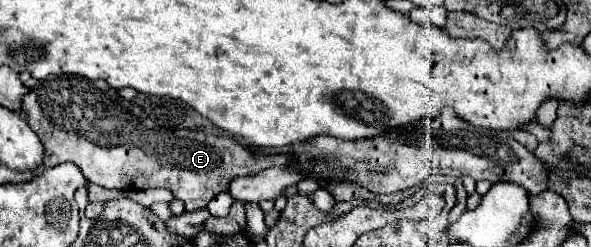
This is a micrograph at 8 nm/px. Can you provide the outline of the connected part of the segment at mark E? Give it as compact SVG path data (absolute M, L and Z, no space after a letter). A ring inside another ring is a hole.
M50 75L44 81L40 81L36 87L32 87L22 97L22 109L20 113L26 117L30 129L40 137L44 145L44 165L56 167L64 161L72 161L78 165L84 173L84 177L90 183L96 183L106 189L152 189L152 187L164 187L170 189L176 199L184 203L186 211L206 209L210 199L218 195L220 191L228 191L228 183L236 177L244 175L258 175L260 171L280 165L288 165L286 155L254 155L254 167L252 167L252 153L242 143L224 137L224 135L210 135L202 131L190 131L182 129L180 133L174 131L174 143L164 141L160 137L158 125L144 115L144 111L134 105L132 101L126 101L118 95L116 89L112 89L106 81L90 81L78 75ZM46 123L58 123L52 127L52 131L46 131Z

